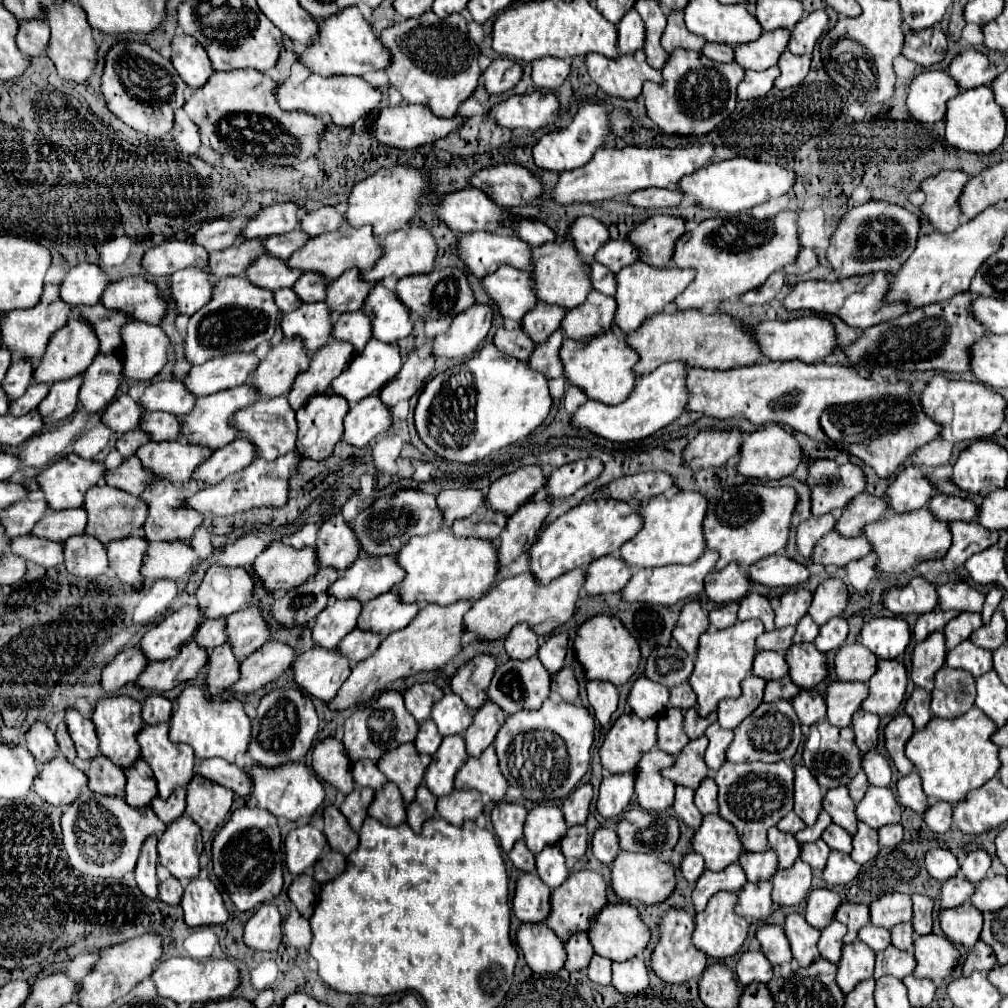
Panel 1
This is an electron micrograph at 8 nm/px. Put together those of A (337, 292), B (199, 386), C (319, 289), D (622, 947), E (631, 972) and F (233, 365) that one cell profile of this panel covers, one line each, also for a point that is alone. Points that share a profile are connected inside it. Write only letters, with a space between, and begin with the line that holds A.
A
B F
C
D
E

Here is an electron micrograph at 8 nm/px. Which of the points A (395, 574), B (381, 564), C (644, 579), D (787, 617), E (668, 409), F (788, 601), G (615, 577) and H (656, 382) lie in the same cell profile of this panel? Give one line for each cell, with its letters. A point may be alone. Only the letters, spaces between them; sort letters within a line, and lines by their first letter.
A B
C
D F
E H
G

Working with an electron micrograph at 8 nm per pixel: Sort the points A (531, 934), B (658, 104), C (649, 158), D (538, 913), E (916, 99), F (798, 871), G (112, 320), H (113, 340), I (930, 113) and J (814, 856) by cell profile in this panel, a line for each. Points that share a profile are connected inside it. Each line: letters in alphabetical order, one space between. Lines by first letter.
A
B
C
D
E I
F
G H
J

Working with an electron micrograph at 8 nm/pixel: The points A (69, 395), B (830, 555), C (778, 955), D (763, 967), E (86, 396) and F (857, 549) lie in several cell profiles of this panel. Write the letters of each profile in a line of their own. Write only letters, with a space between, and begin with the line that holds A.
A
B F
C
D
E

